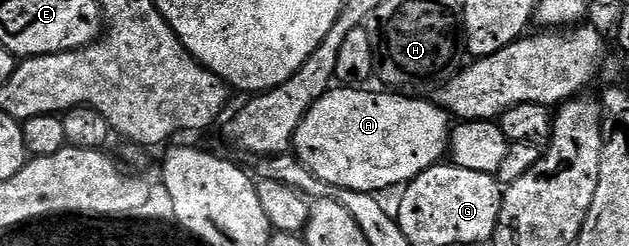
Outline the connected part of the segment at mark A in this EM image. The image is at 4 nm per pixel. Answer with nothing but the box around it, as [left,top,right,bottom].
[292,88,451,194]

